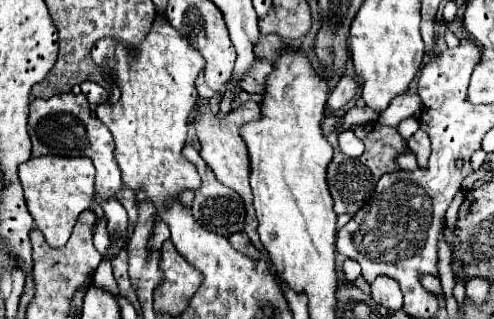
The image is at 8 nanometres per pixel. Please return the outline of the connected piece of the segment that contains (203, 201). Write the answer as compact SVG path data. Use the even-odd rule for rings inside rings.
M186 145L186 147L184 147L184 155L188 157L190 163L196 165L196 169L198 169L198 173L200 173L200 177L202 177L202 187L196 191L194 203L192 203L192 215L194 215L194 219L196 219L204 229L208 229L208 231L212 231L212 233L220 233L222 237L230 237L232 233L242 231L246 211L244 211L244 203L242 203L240 195L238 195L236 191L232 191L230 187L222 185L222 183L214 177L214 171L206 165L206 161L200 157L200 153L198 153L194 147Z

